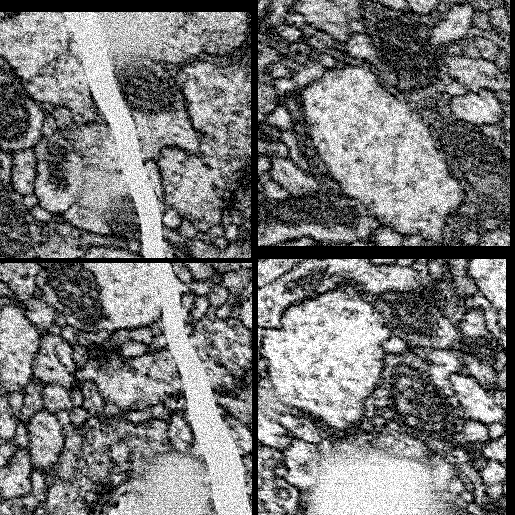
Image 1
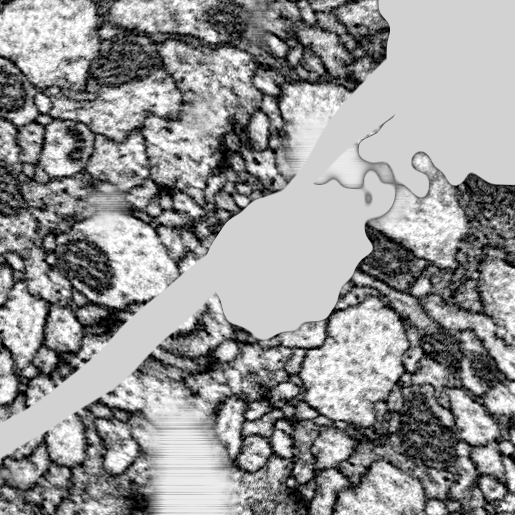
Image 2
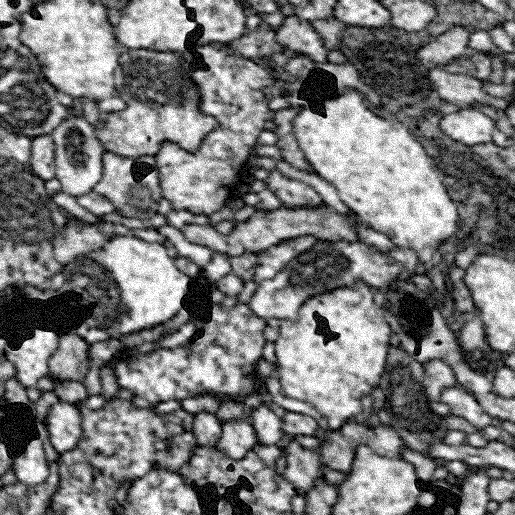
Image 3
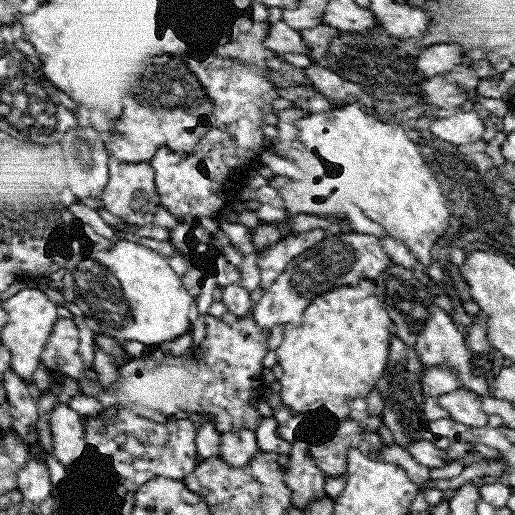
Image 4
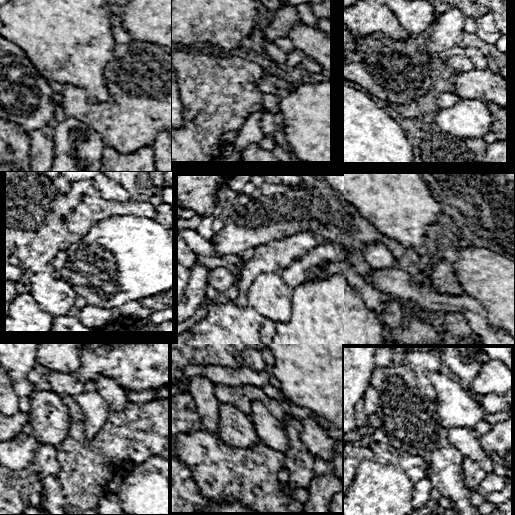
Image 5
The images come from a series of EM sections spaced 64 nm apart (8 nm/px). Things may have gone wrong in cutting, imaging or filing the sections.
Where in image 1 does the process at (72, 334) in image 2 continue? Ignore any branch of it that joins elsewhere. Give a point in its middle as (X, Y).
(55, 362)

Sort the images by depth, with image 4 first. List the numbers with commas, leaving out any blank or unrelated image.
4, 3, 1, 5, 2

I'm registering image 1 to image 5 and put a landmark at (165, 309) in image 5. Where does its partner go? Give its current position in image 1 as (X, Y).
(140, 343)

